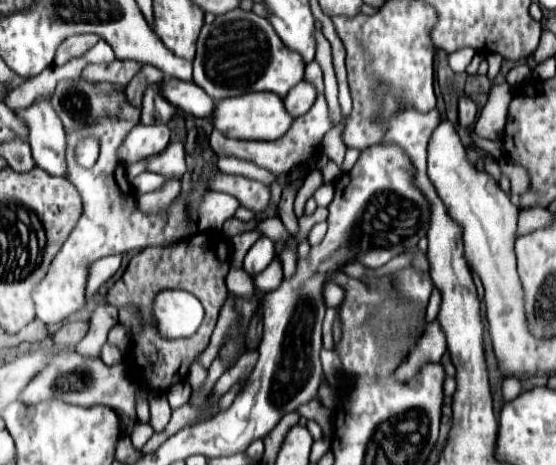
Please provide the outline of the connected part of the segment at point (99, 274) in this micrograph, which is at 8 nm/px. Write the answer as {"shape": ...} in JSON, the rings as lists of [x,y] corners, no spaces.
{"shape":[[[111,255],[111,257],[93,261],[89,277],[87,277],[87,285],[85,285],[85,297],[91,299],[95,291],[117,273],[119,267],[121,267],[121,255]]]}

